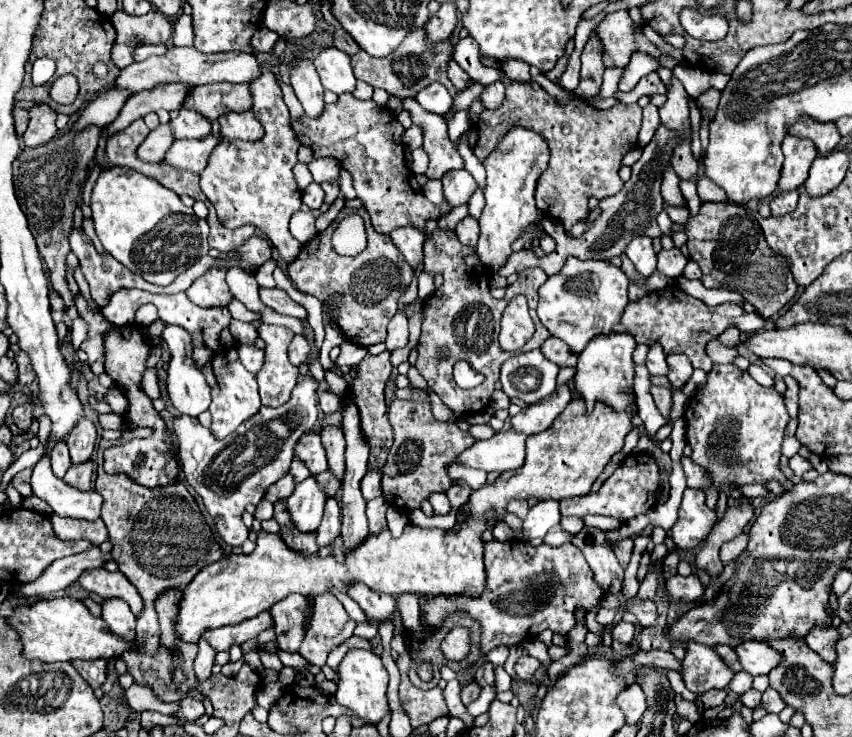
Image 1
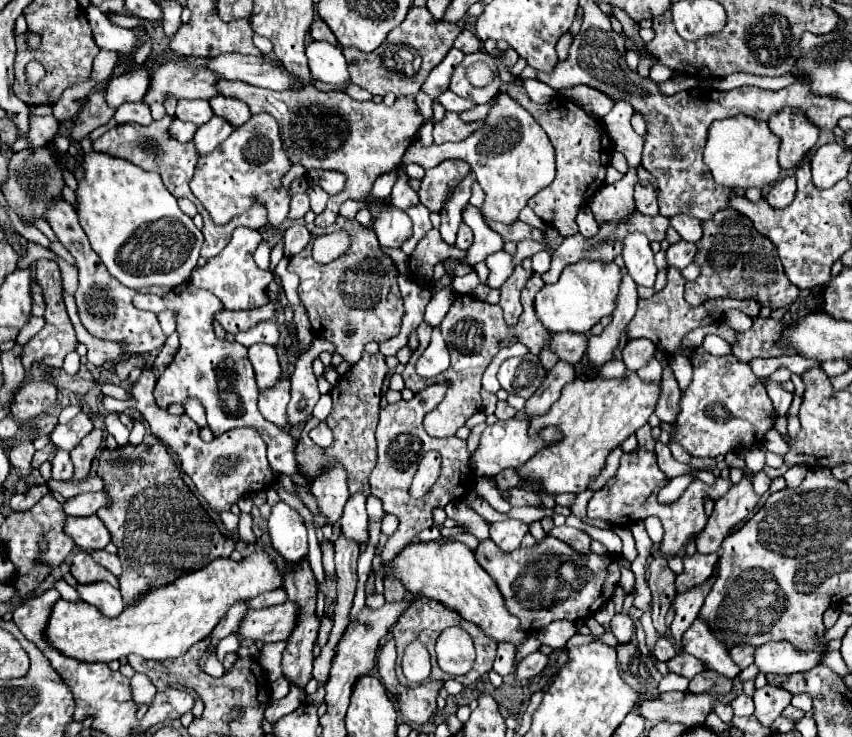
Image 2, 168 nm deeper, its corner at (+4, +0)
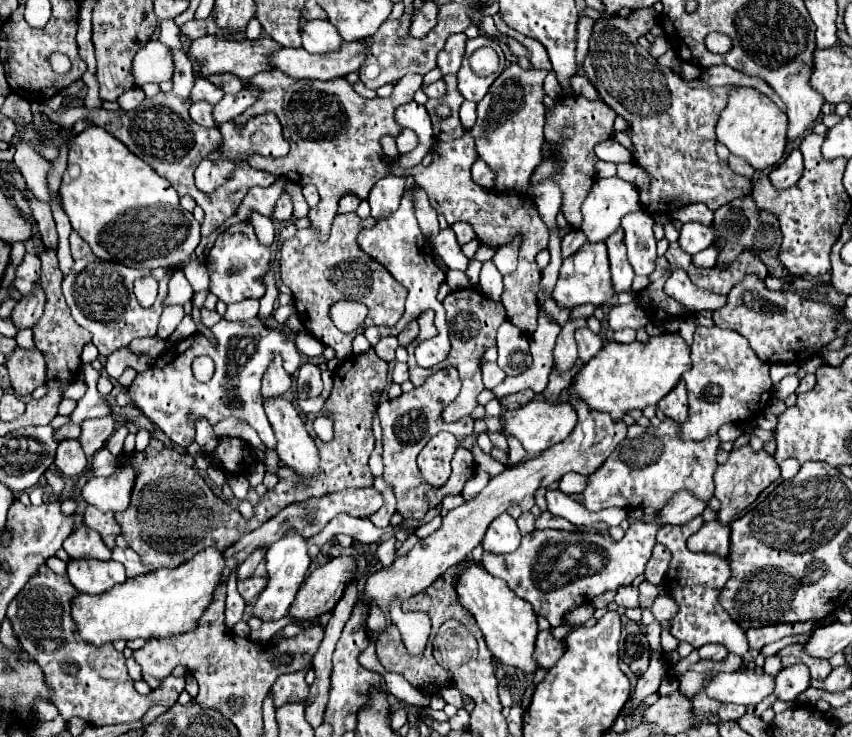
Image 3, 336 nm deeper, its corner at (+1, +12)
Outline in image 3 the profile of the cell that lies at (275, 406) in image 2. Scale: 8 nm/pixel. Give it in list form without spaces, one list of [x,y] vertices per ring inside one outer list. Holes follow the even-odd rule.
[[[282,396],[280,400],[266,400],[264,410],[278,438],[276,452],[280,460],[302,476],[316,474],[320,462],[318,448],[306,432],[294,404]]]

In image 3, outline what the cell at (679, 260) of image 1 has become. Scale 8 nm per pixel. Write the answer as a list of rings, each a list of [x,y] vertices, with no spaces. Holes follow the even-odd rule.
[[[690,222],[690,224],[684,224],[682,230],[680,230],[680,238],[678,238],[678,244],[684,252],[688,254],[696,254],[704,248],[708,248],[714,240],[714,230],[712,226],[702,226],[698,222]]]

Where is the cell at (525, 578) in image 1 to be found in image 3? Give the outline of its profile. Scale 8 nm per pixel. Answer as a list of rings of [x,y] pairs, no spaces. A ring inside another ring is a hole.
[[[678,492],[668,502],[664,510],[658,512],[656,522],[632,522],[622,540],[612,540],[608,532],[600,534],[594,530],[534,530],[522,538],[522,544],[516,552],[506,556],[496,556],[492,552],[484,552],[482,564],[484,568],[502,578],[510,590],[514,590],[520,598],[534,606],[538,616],[544,616],[552,628],[560,626],[560,618],[564,612],[578,604],[590,604],[594,596],[604,594],[606,590],[616,590],[624,584],[632,584],[632,580],[644,574],[646,562],[652,556],[652,548],[656,544],[656,532],[664,524],[686,524],[692,516],[700,516],[706,508],[706,502],[694,498],[690,492]]]

